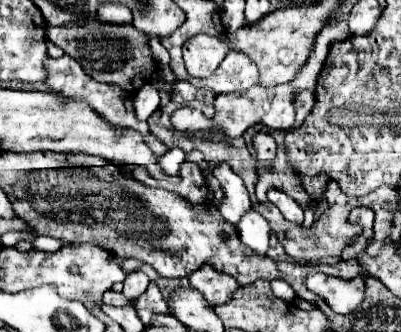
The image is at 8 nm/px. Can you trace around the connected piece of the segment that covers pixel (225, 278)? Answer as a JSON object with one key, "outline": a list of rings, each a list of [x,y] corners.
{"outline":[[[204,264],[196,272],[192,272],[190,282],[212,307],[228,304],[234,298],[234,292],[240,288],[240,284],[232,276],[218,272],[210,264]]]}

